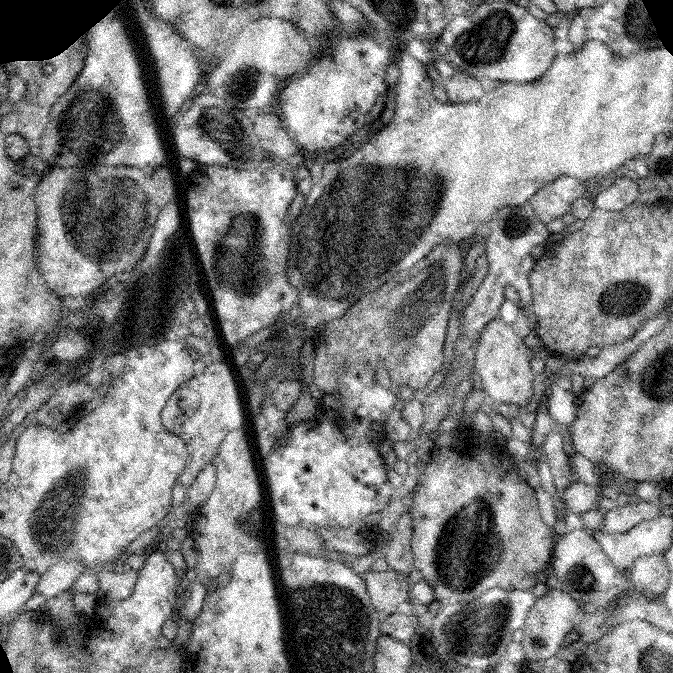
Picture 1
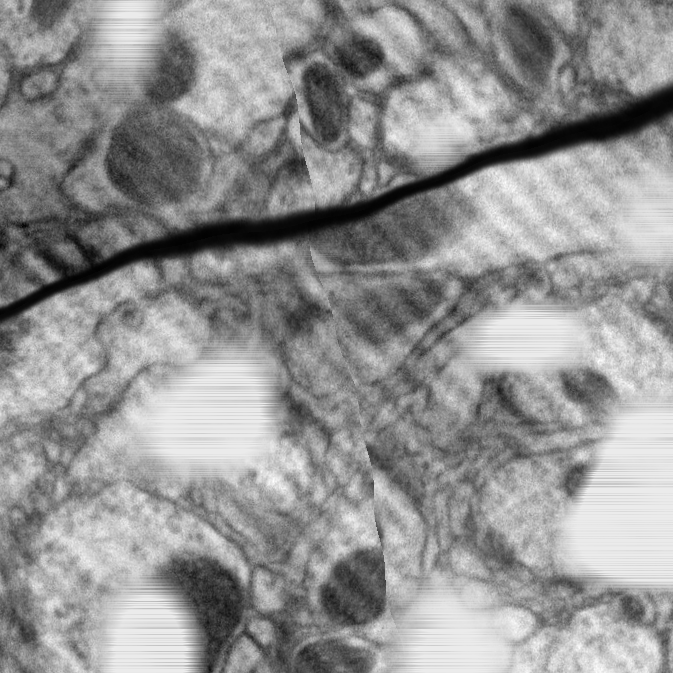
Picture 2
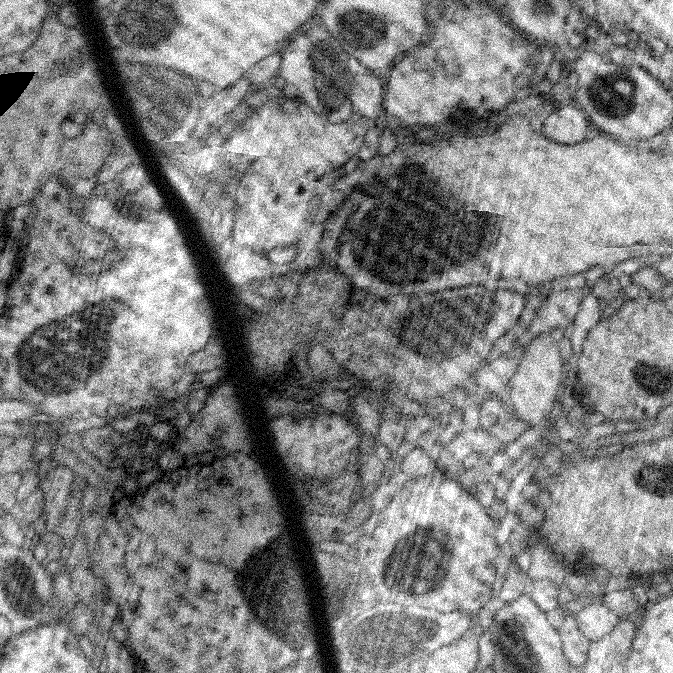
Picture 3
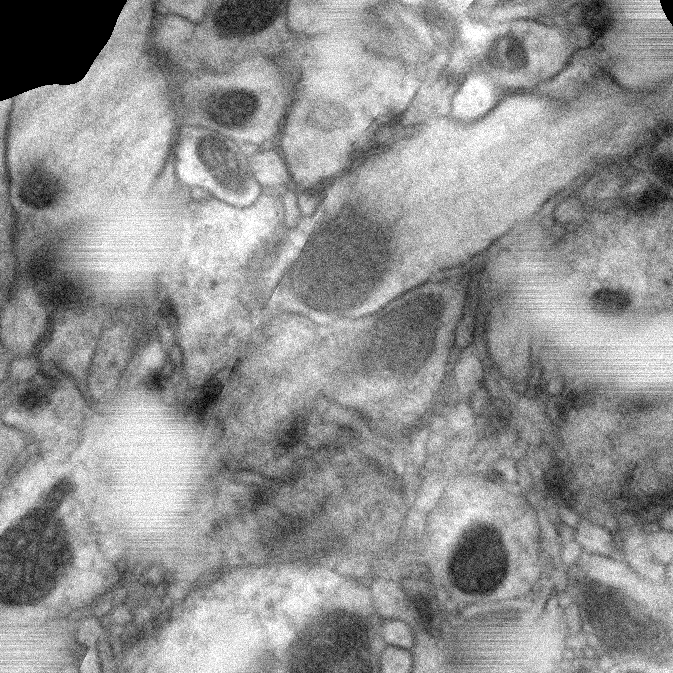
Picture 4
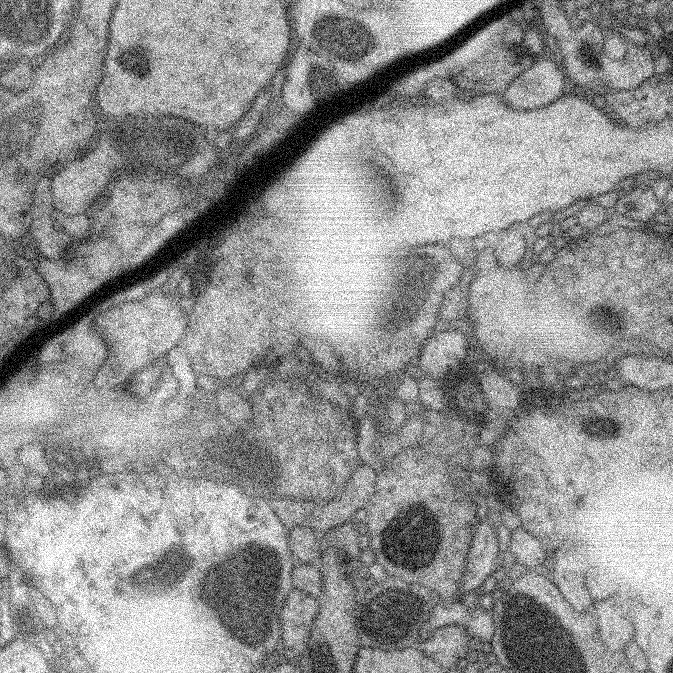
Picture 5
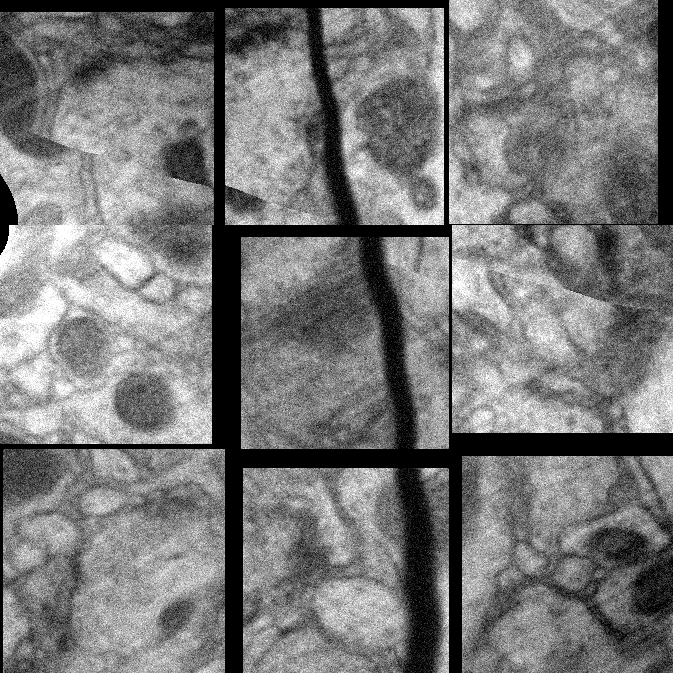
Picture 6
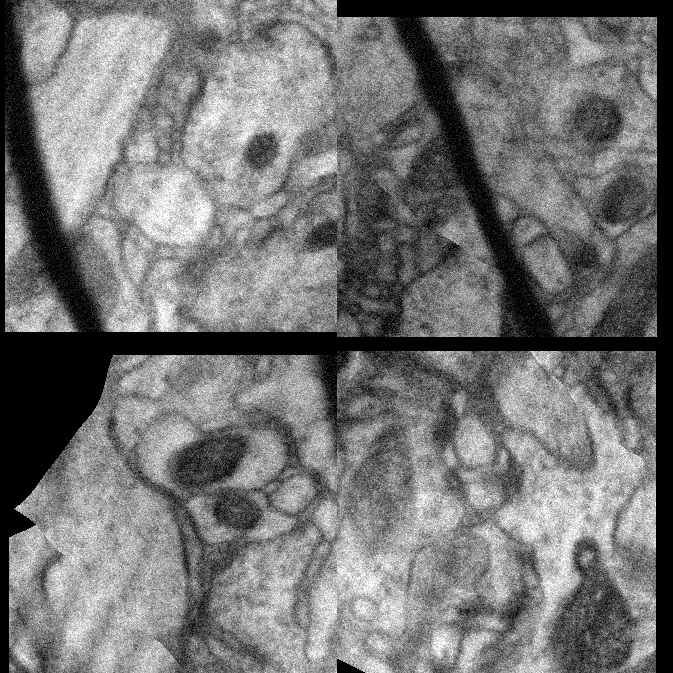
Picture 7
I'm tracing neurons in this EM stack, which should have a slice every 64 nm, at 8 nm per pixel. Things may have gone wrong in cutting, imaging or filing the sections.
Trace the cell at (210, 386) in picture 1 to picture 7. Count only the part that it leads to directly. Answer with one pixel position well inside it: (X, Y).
(648, 530)

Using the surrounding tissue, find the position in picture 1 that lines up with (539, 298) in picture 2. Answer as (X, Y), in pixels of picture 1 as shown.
(536, 237)

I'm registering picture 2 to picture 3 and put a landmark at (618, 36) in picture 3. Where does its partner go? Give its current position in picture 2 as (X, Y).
(611, 96)

